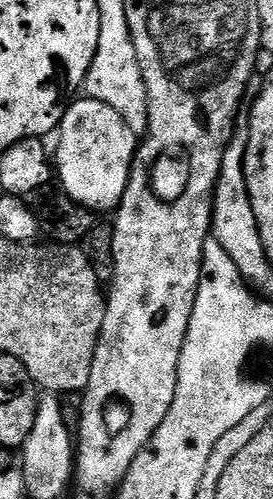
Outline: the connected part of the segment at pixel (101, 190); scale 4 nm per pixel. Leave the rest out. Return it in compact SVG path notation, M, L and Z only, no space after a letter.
M90 98L82 99L76 99L68 107L57 129L59 149L55 152L55 164L59 167L62 191L86 208L115 210L123 200L131 177L137 137L113 106L105 106L105 102Z

